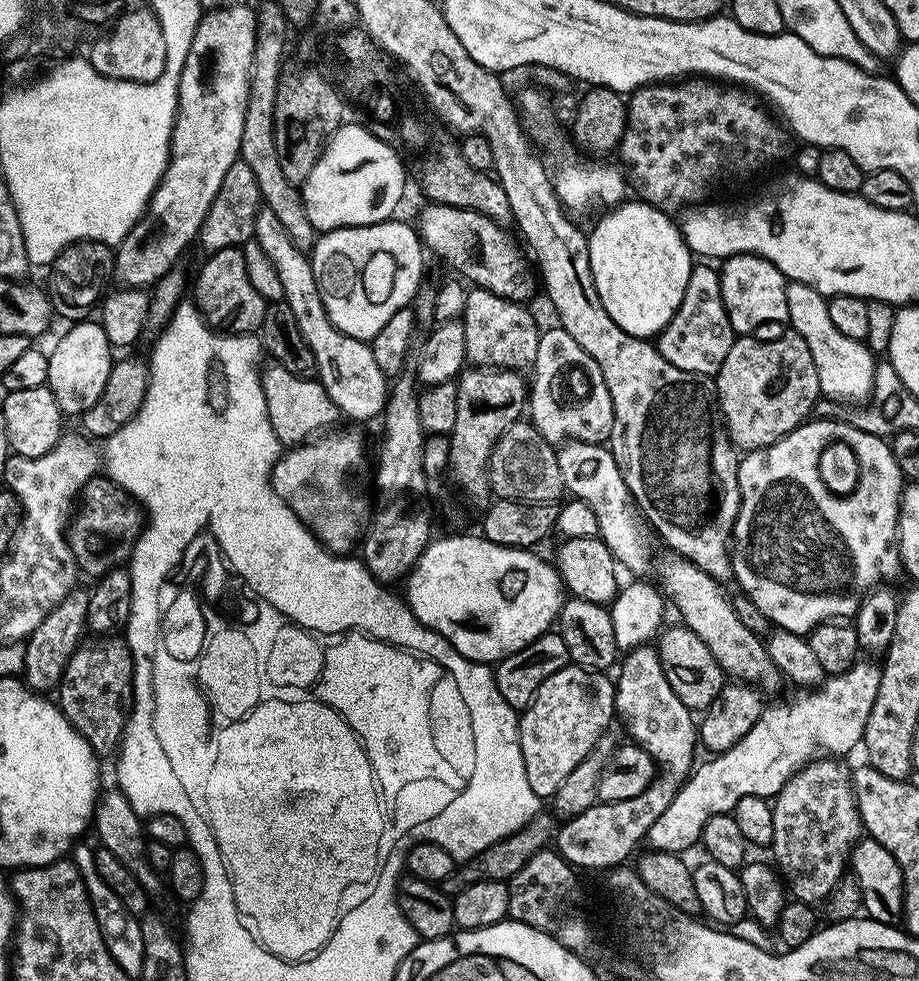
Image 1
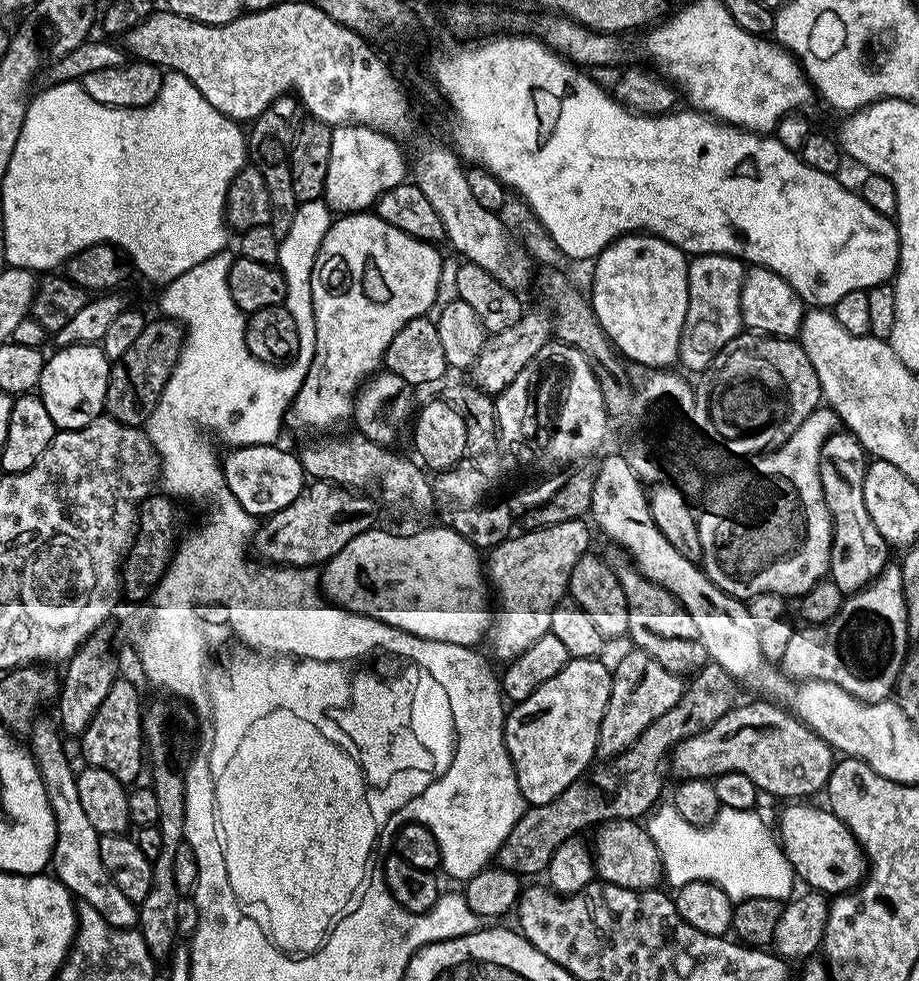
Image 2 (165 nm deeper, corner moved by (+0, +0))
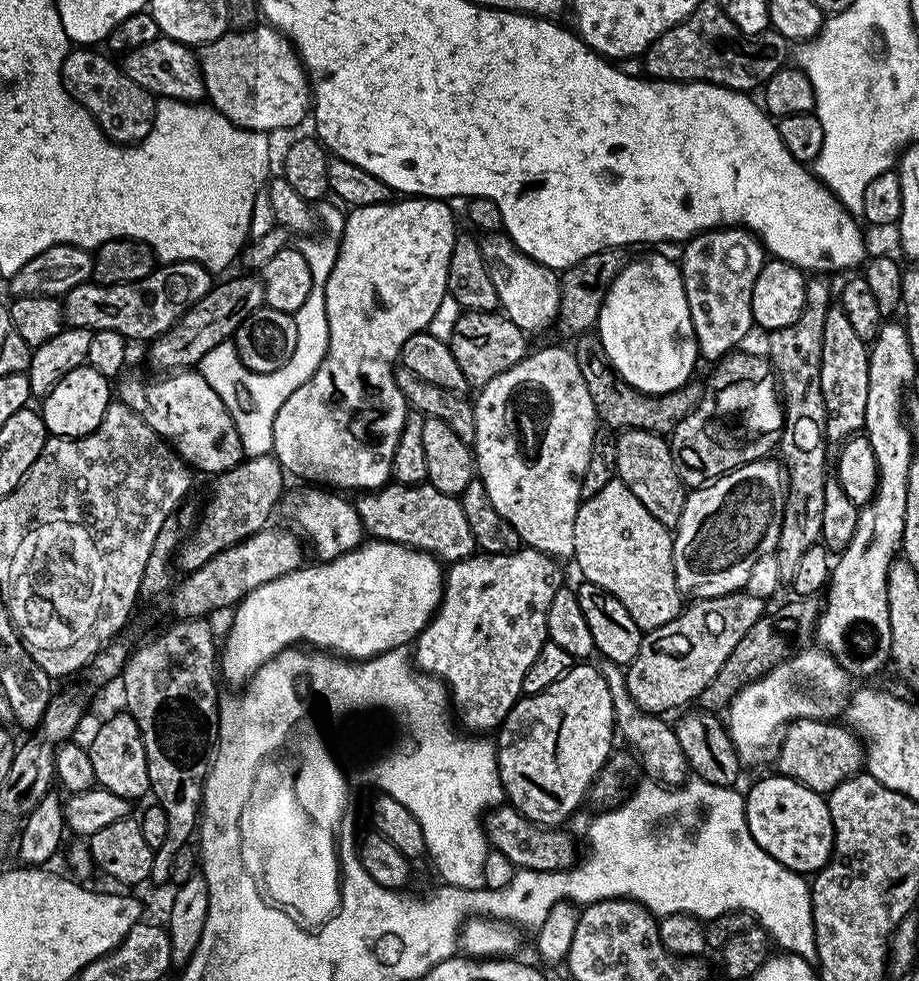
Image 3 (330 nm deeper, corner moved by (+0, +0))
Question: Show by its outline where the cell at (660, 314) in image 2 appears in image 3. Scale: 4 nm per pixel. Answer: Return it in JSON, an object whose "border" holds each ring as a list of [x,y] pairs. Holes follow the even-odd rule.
{"border":[[[640,256],[621,267],[604,299],[598,321],[598,339],[604,347],[604,355],[613,372],[623,378],[631,388],[637,388],[646,396],[661,396],[684,387],[693,379],[692,371],[700,356],[696,344],[694,326],[690,318],[690,306],[686,302],[684,279],[679,263],[664,256]]]}

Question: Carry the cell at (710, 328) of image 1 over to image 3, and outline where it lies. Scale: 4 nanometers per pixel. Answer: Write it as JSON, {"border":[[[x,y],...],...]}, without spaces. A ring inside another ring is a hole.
{"border":[[[713,228],[709,231],[702,232],[698,236],[693,236],[691,240],[683,245],[684,260],[679,261],[680,273],[684,279],[684,289],[686,290],[686,302],[690,306],[690,318],[694,326],[694,334],[696,335],[696,344],[700,347],[700,356],[703,359],[712,360],[711,362],[719,362],[729,355],[733,350],[739,349],[740,344],[748,336],[748,331],[753,331],[754,321],[752,318],[752,295],[754,294],[754,282],[758,282],[758,274],[762,270],[766,259],[766,249],[755,236],[746,228]]]}

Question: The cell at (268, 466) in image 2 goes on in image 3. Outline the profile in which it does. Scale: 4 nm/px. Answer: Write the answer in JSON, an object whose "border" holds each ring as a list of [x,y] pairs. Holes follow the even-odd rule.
{"border":[[[180,370],[175,374],[165,376],[168,376],[165,380],[152,380],[149,384],[143,384],[136,376],[130,377],[129,380],[121,379],[119,381],[119,383],[121,382],[120,392],[118,388],[119,403],[131,408],[133,412],[137,412],[162,439],[171,444],[172,451],[179,454],[185,464],[193,469],[201,468],[204,472],[219,474],[235,468],[245,455],[246,448],[240,442],[236,423],[224,408],[222,398],[218,398],[218,394],[214,394],[210,382],[206,382],[206,378],[196,370]]]}

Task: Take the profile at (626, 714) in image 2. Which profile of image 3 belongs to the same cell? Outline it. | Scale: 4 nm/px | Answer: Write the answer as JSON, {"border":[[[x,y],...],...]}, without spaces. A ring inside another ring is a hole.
{"border":[[[741,590],[738,592],[731,592],[730,594],[726,594],[725,596],[715,596],[714,598],[710,598],[709,600],[696,600],[695,602],[689,604],[692,605],[690,605],[689,608],[687,605],[687,607],[685,607],[683,611],[681,611],[679,616],[675,616],[675,618],[673,618],[670,622],[666,622],[666,626],[658,626],[657,628],[645,631],[643,635],[641,635],[640,637],[640,649],[638,650],[638,654],[636,655],[636,657],[634,657],[634,659],[632,659],[632,663],[627,665],[624,677],[626,678],[626,686],[630,690],[630,698],[634,698],[634,702],[638,702],[638,706],[642,710],[646,710],[647,712],[654,712],[657,714],[668,714],[668,711],[670,711],[671,708],[681,707],[680,709],[683,709],[685,706],[688,706],[688,705],[683,706],[683,704],[688,704],[691,702],[691,700],[692,703],[699,701],[700,695],[702,694],[702,690],[706,690],[706,686],[710,686],[710,682],[714,682],[714,678],[718,674],[718,670],[722,670],[722,662],[726,662],[726,658],[730,658],[730,654],[734,654],[734,646],[738,646],[738,642],[742,642],[742,638],[746,638],[746,630],[750,630],[750,626],[754,626],[754,622],[758,622],[758,618],[762,618],[766,614],[766,601],[763,600],[762,598],[758,598],[754,594],[746,592],[745,590]]]}

